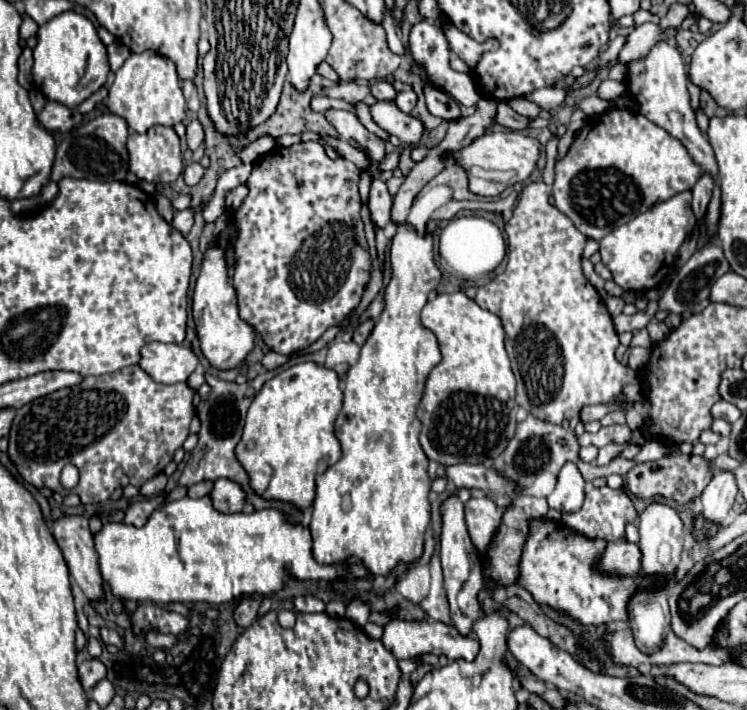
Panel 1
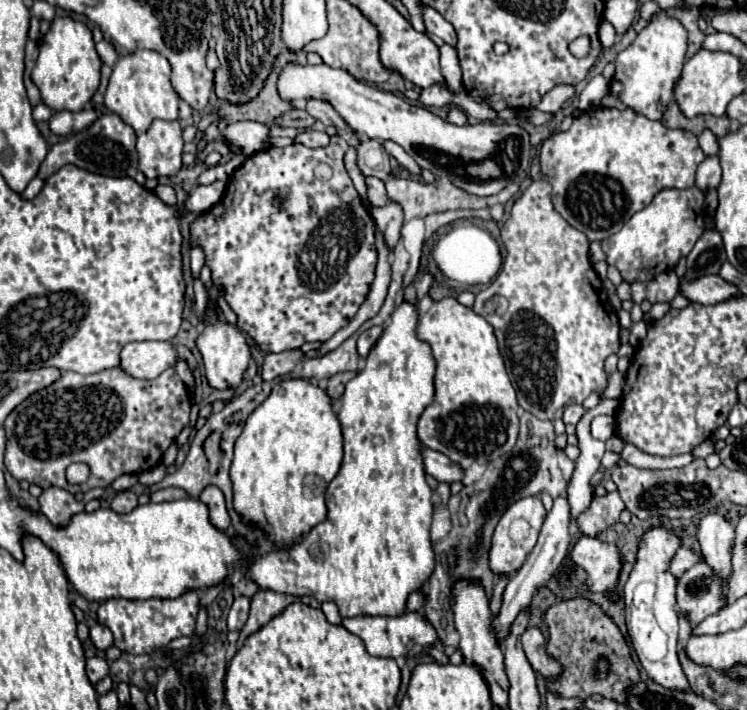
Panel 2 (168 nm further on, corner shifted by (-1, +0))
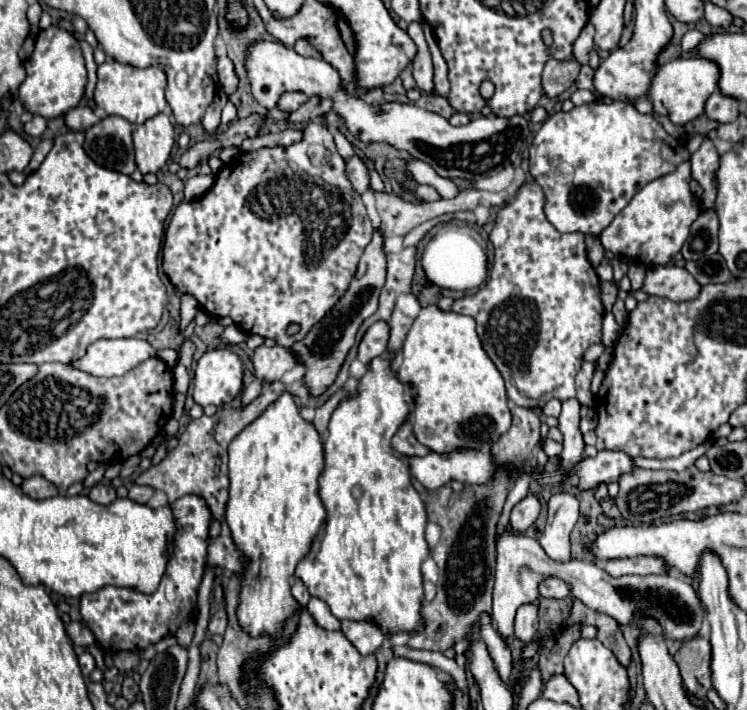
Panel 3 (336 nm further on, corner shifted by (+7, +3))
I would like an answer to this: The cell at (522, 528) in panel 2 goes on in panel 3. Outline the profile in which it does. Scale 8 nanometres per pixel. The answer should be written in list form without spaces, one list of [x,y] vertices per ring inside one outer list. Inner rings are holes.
[[[526,495],[518,505],[514,505],[512,513],[510,513],[510,525],[508,531],[514,535],[522,535],[540,515],[540,503],[534,495]]]

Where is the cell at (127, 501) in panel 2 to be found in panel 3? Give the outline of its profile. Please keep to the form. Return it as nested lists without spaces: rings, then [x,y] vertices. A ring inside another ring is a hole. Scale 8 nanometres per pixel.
[[[98,483],[98,485],[94,485],[90,489],[88,497],[92,501],[100,503],[100,505],[108,505],[108,503],[112,503],[116,499],[116,491],[114,491],[114,487],[110,483]]]

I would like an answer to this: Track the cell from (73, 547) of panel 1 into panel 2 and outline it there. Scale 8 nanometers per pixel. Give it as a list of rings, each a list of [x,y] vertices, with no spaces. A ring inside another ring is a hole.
[[[50,486],[46,488],[38,502],[40,502],[40,510],[48,516],[48,520],[56,526],[66,526],[72,518],[72,514],[76,512],[82,512],[86,505],[86,502],[94,498],[100,498],[106,489],[95,488],[84,494],[82,500],[78,501],[68,490],[60,490],[56,486]]]

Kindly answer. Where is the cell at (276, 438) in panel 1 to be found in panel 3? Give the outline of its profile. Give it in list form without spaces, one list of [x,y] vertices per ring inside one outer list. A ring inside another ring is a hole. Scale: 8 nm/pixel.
[[[284,391],[266,411],[246,425],[240,435],[236,435],[228,447],[228,477],[230,477],[230,497],[226,505],[226,523],[232,531],[232,539],[244,555],[252,561],[246,567],[240,591],[238,619],[240,625],[250,635],[270,633],[278,635],[288,615],[296,613],[300,607],[290,595],[290,579],[294,575],[296,563],[308,553],[312,539],[316,537],[320,525],[326,519],[324,503],[318,495],[318,479],[324,471],[324,447],[320,433],[314,423],[302,419],[294,395]]]

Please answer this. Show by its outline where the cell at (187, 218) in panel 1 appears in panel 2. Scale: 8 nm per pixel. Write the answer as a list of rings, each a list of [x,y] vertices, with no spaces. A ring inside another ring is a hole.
[[[216,180],[212,184],[200,184],[190,192],[190,198],[186,200],[186,208],[184,212],[194,212],[194,214],[202,214],[206,210],[210,210],[212,206],[216,206],[216,202],[220,202],[222,194],[226,190],[226,182]]]

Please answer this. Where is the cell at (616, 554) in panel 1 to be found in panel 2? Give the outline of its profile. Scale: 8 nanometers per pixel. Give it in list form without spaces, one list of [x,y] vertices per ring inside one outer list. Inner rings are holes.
[[[582,536],[572,550],[572,560],[588,572],[586,586],[590,592],[606,592],[616,586],[622,558],[614,544]]]

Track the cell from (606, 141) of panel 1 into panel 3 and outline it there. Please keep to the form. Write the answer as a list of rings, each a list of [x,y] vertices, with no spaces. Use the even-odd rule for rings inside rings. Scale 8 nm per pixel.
[[[614,101],[550,115],[534,135],[530,173],[544,189],[544,213],[558,231],[600,235],[640,187],[676,171],[688,159],[686,145],[670,137],[654,117],[642,115],[630,103]]]

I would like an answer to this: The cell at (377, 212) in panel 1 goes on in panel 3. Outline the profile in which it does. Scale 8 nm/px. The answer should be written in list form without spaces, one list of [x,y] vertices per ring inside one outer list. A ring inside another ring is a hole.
[[[352,157],[348,163],[346,163],[346,175],[352,183],[352,187],[358,191],[358,193],[364,193],[370,189],[370,181],[368,181],[368,169],[364,165],[364,161],[360,157]]]

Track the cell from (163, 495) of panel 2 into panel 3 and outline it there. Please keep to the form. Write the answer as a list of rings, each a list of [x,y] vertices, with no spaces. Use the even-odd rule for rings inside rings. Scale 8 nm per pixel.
[[[132,485],[128,491],[128,497],[136,503],[148,503],[148,499],[154,495],[152,487],[142,487],[142,485]]]

